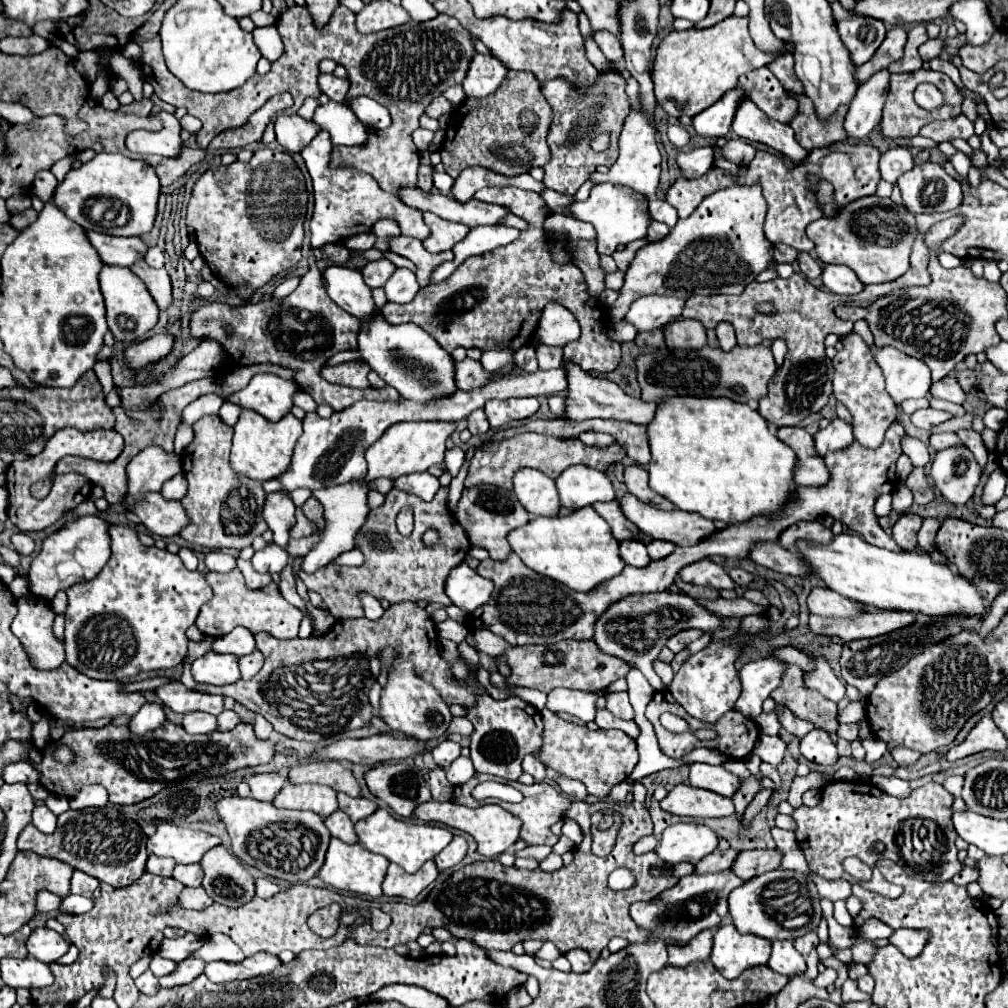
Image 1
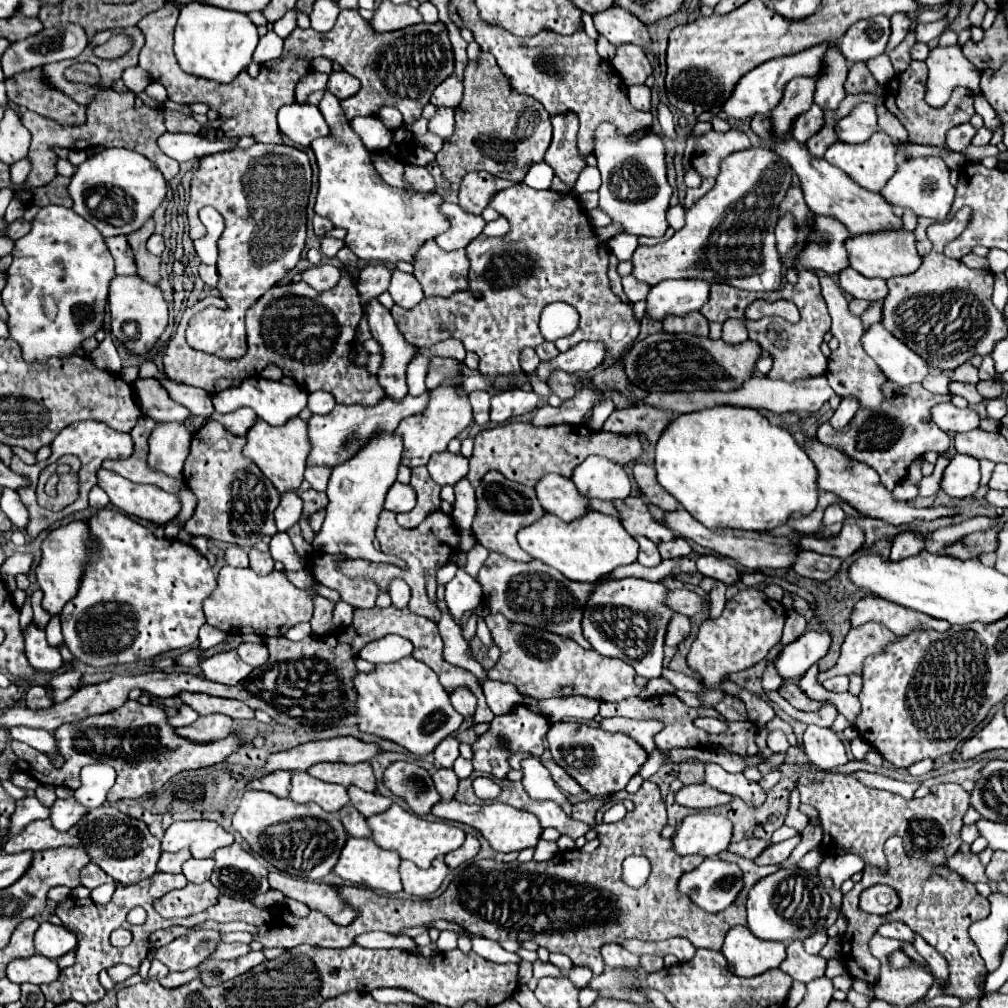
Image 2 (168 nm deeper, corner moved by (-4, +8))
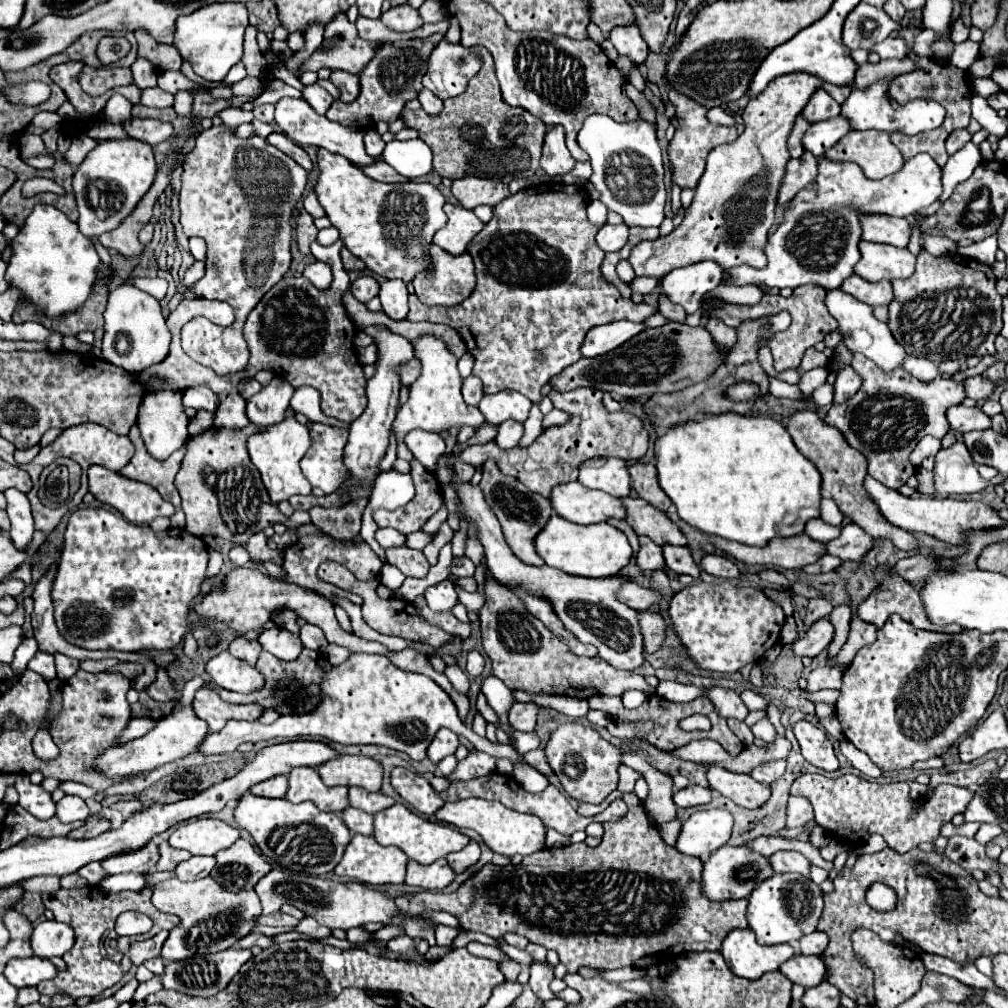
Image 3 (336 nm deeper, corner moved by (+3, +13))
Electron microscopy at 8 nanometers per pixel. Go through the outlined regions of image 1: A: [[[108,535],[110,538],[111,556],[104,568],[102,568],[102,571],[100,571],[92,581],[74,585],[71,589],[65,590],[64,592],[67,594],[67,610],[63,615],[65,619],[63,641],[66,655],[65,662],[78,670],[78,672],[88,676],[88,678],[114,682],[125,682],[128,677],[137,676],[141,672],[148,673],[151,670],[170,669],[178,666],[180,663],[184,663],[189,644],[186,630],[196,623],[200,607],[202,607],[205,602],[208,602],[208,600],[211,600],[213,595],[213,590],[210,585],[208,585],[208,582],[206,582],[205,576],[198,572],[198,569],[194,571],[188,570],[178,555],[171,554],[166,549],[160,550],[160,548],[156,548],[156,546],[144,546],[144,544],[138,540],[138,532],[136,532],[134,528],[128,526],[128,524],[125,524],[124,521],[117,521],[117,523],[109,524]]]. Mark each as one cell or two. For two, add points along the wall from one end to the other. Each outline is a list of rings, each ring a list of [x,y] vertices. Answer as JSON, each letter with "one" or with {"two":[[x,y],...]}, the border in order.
{"A":"one"}

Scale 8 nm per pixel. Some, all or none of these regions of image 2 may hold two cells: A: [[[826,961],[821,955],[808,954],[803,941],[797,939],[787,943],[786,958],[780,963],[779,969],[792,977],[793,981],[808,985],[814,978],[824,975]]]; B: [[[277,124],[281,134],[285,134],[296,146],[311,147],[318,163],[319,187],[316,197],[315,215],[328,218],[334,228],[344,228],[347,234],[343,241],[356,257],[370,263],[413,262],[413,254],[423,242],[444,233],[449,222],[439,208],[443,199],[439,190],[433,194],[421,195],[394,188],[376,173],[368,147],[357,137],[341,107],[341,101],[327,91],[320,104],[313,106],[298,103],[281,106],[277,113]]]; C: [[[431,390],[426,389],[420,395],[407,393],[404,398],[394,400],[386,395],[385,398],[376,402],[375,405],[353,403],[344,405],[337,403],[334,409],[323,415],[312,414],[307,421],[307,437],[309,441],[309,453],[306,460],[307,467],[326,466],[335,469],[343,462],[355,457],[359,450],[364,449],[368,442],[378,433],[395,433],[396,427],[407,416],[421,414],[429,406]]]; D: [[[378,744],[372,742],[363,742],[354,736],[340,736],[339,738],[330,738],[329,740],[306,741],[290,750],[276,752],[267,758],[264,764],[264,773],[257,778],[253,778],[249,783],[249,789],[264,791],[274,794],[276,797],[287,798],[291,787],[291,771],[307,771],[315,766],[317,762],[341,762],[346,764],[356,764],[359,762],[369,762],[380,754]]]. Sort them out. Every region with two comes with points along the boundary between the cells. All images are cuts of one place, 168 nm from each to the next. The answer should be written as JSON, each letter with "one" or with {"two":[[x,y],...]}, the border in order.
{"A":"one","B":{"two":[[317,105],[329,131],[325,136],[320,136],[313,140],[310,143],[311,146]]},"C":"one","D":{"two":[[290,771],[276,769],[273,772],[264,773]]}}

